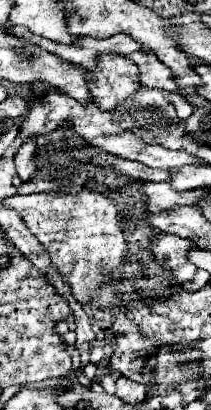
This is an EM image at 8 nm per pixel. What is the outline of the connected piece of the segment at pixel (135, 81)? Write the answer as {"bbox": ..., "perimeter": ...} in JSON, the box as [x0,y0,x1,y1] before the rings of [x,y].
{"bbox":[91,54,143,110],"perimeter":[[[101,54],[99,66],[91,70],[91,74],[91,96],[101,110],[117,108],[121,100],[129,100],[133,92],[143,88],[139,82],[139,68],[119,54]]]}

